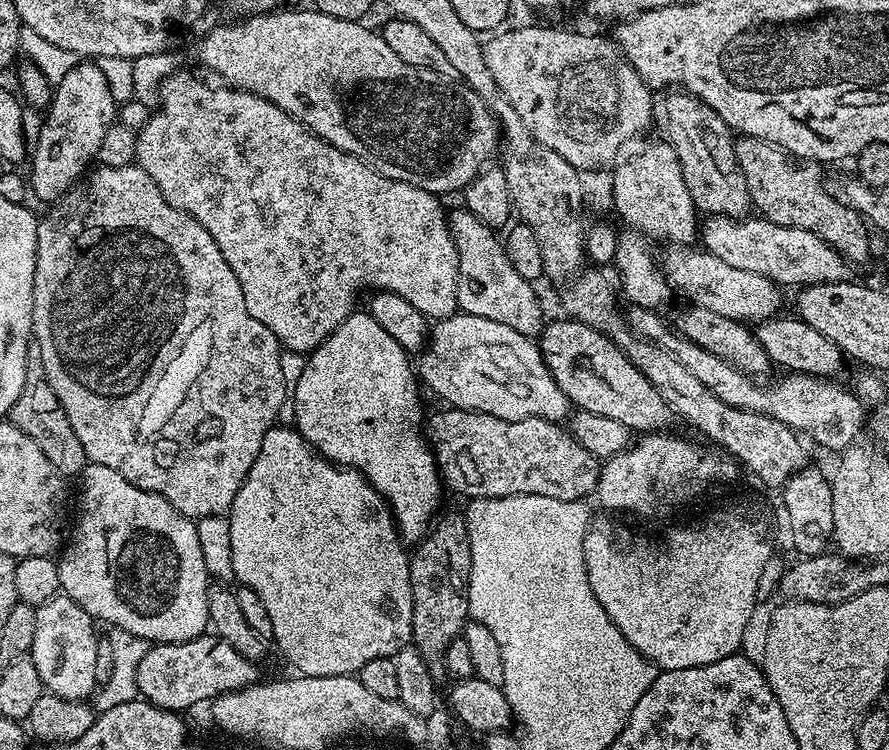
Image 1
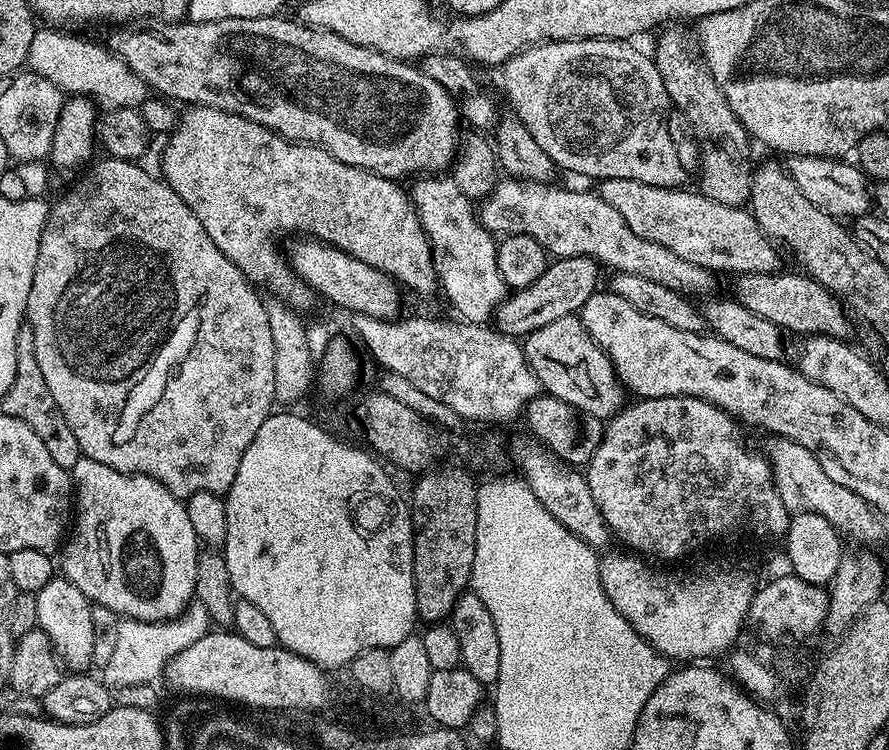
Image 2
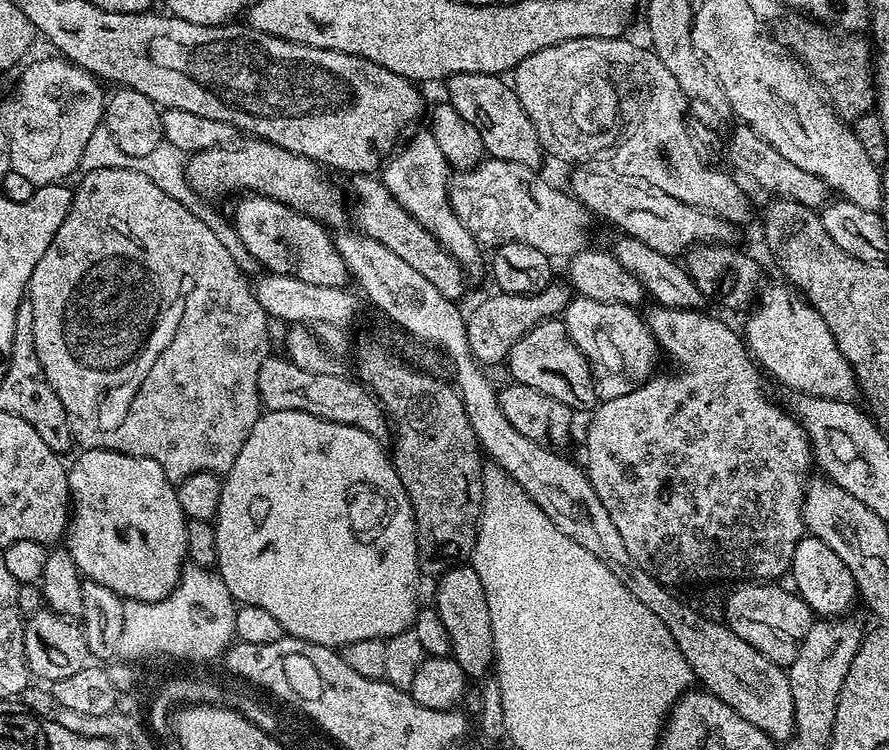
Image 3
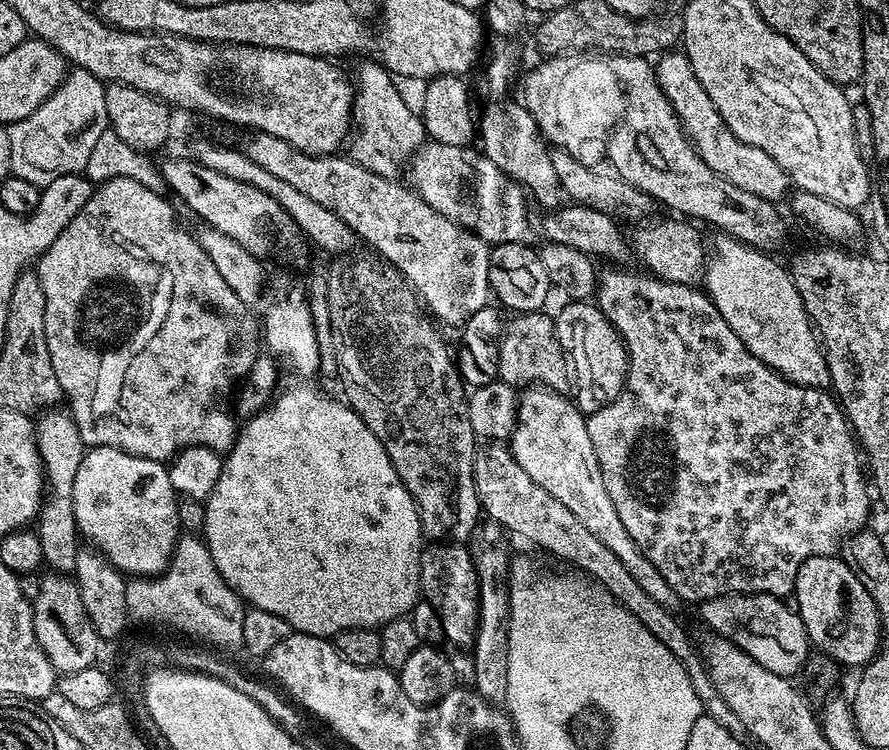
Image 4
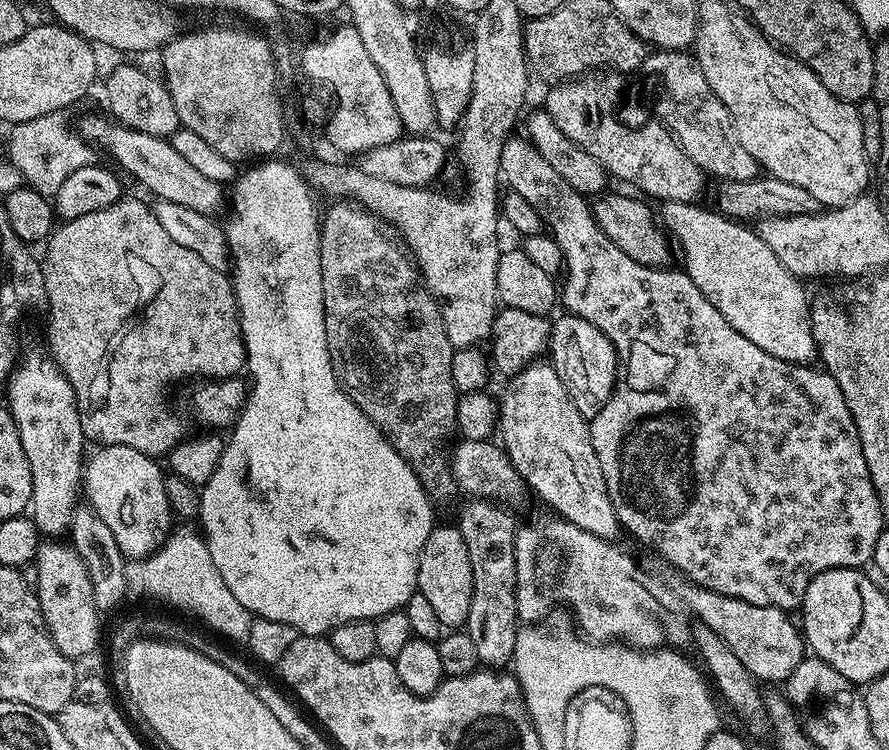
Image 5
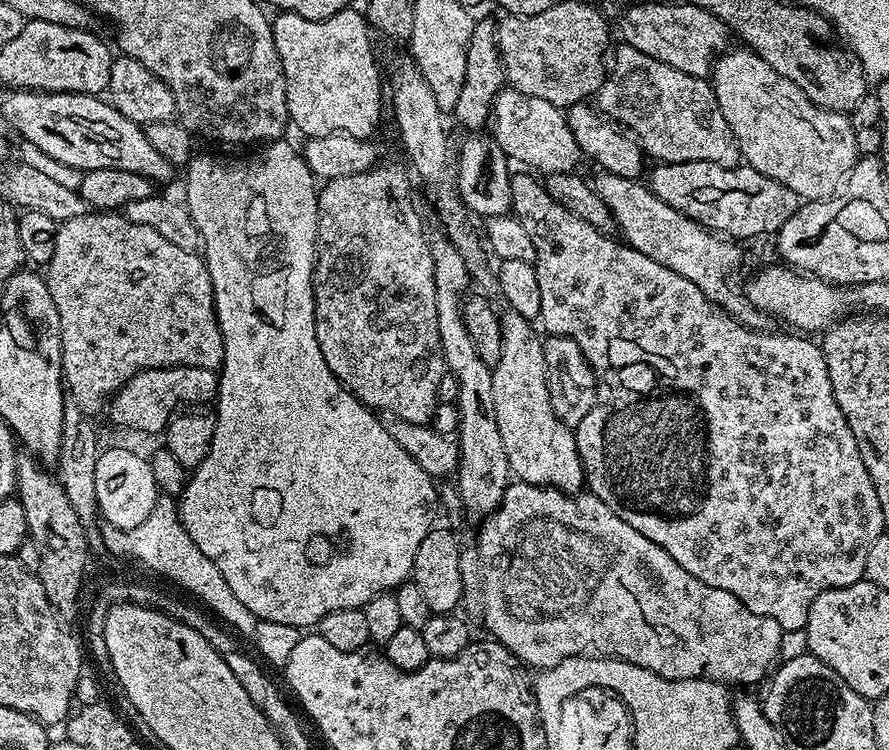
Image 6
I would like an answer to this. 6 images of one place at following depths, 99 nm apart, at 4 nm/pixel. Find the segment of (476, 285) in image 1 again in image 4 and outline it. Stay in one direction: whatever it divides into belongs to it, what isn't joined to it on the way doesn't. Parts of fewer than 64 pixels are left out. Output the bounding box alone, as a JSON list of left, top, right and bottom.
[350,62,426,178]

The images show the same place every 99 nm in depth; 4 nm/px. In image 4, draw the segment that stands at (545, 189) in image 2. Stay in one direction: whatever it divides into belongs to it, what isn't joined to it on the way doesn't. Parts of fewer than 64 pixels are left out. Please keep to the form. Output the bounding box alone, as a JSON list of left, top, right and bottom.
[406,142,530,246]

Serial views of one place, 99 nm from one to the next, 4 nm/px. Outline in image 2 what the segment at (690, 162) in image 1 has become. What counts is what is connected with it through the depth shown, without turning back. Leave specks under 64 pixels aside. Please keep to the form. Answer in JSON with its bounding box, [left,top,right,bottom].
[654,26,752,208]

